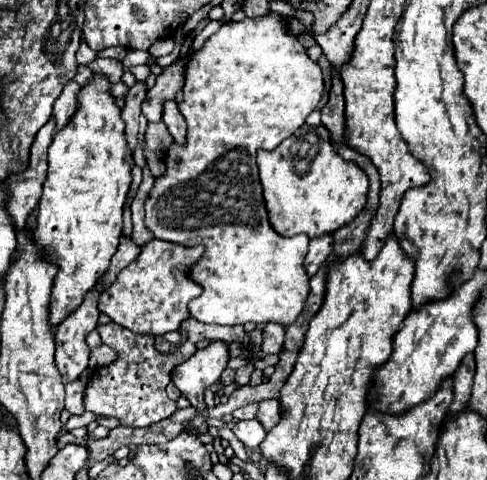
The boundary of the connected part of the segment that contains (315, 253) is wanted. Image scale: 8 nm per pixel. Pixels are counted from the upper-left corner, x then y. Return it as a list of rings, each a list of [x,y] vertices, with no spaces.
[[[326,234],[326,236],[320,236],[316,240],[310,240],[310,250],[304,258],[304,270],[306,270],[308,278],[312,278],[318,272],[320,264],[328,258],[330,252],[332,252],[332,236]]]

